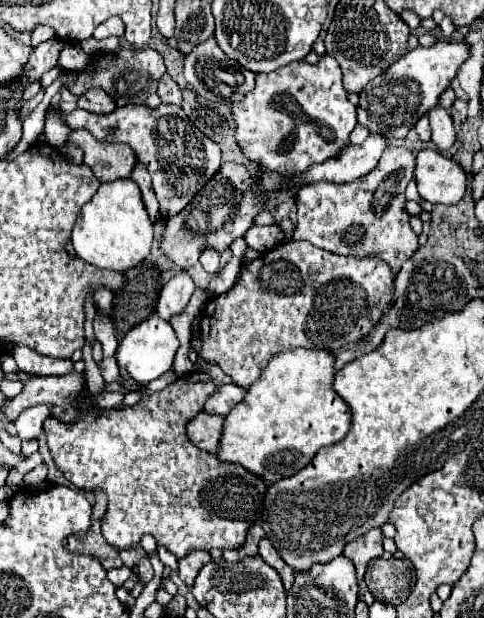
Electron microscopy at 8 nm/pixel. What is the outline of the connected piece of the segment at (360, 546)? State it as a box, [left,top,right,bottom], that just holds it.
[344,529,384,581]

